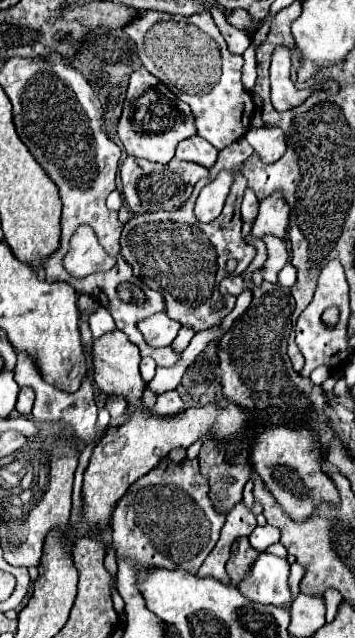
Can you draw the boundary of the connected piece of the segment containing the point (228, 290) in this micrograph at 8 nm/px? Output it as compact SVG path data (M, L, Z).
M229 274L229 276L225 276L221 280L219 290L221 290L221 294L235 294L235 296L239 296L245 290L253 290L253 286L249 286L245 282L245 276L243 274L239 274L239 276L237 274Z

